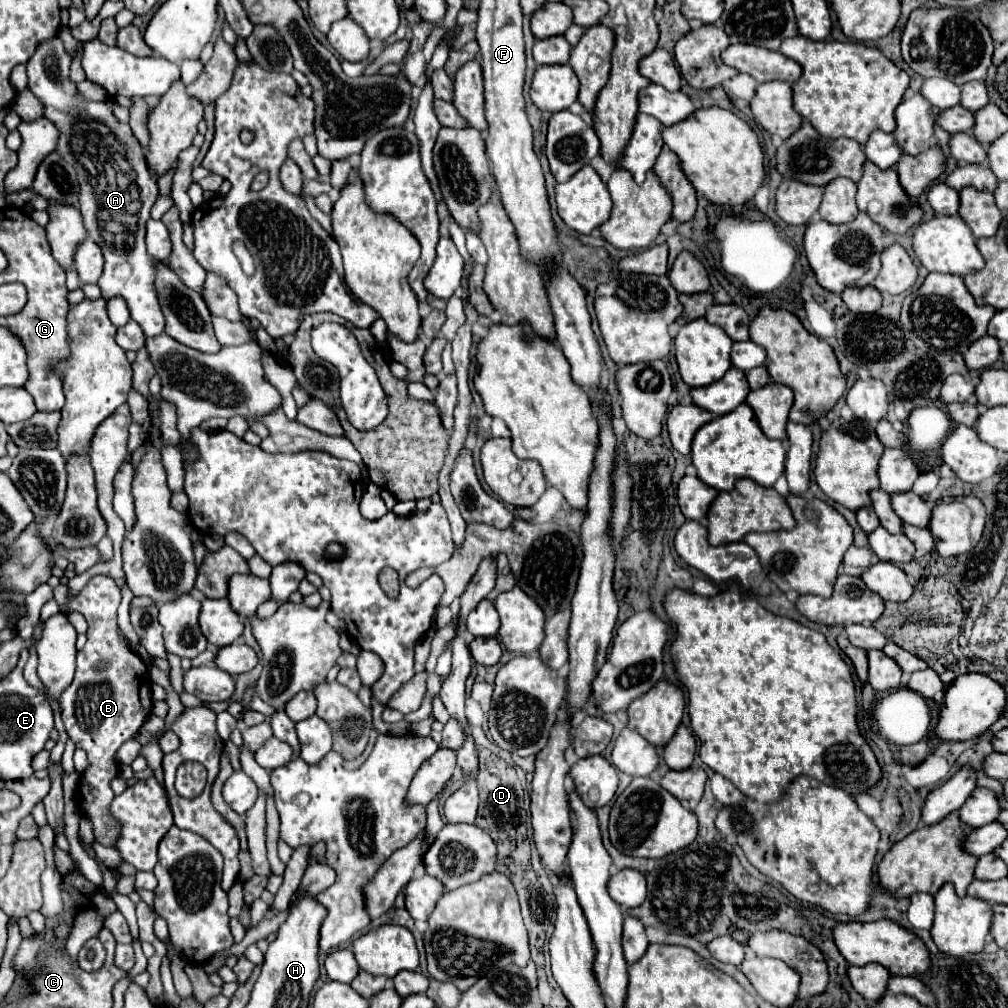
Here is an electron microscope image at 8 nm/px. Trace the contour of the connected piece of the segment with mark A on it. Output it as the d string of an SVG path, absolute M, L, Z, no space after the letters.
M62 40L44 42L38 54L30 58L28 88L44 104L44 118L48 118L60 132L56 152L74 166L80 184L80 212L88 236L102 246L104 272L98 280L102 296L108 300L120 296L128 302L132 320L140 324L146 336L164 332L164 316L158 304L154 286L156 266L146 252L146 222L158 198L158 186L146 170L144 150L134 138L128 124L122 124L112 114L106 102L94 102L78 94L70 80L70 54Z

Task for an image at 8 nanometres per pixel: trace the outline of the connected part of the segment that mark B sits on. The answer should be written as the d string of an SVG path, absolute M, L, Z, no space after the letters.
M98 574L90 578L84 590L70 602L66 602L66 586L60 584L54 588L54 598L60 604L60 612L80 612L88 622L88 642L76 654L76 676L60 694L58 702L70 740L76 744L76 748L82 748L90 760L90 766L80 776L76 792L78 808L90 816L96 840L104 846L114 846L114 838L118 838L118 822L110 820L106 814L114 798L110 780L118 774L114 754L126 740L136 736L152 712L150 674L142 658L122 642L116 622L120 588L110 576Z

